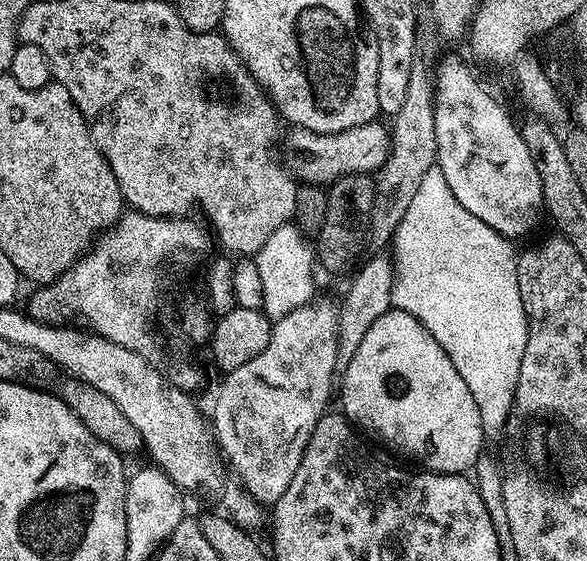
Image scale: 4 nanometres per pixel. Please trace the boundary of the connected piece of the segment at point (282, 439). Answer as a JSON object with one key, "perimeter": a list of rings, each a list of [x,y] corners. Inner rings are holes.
{"perimeter":[[[314,298],[310,300],[309,303],[299,306],[299,310],[291,310],[291,314],[287,314],[287,318],[283,318],[274,323],[271,342],[267,342],[267,347],[264,348],[263,354],[255,354],[255,358],[251,358],[251,362],[243,362],[243,366],[234,368],[232,372],[224,377],[225,381],[222,382],[221,389],[217,392],[217,401],[213,404],[213,416],[211,412],[211,427],[214,436],[217,437],[217,446],[227,457],[236,479],[240,481],[245,491],[250,492],[263,506],[275,505],[279,502],[279,498],[283,498],[284,492],[287,491],[287,486],[291,486],[291,478],[295,478],[295,470],[299,470],[299,462],[303,458],[303,450],[307,446],[307,442],[311,438],[311,434],[315,430],[319,418],[324,416],[327,409],[330,407],[329,395],[331,395],[332,392],[334,395],[335,377],[339,372],[337,367],[338,309],[338,305],[334,303],[334,301],[332,304],[329,300]]]}

